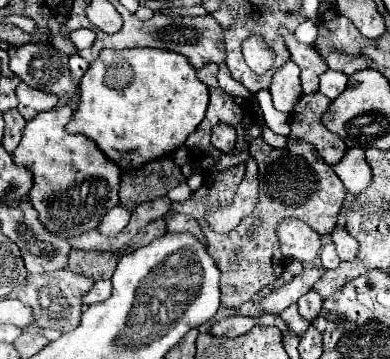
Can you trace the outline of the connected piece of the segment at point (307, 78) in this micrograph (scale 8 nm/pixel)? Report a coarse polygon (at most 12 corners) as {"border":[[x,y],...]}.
{"border":[[286,28],[280,33],[300,65],[302,91],[318,91],[326,63],[312,45],[298,43]]}

